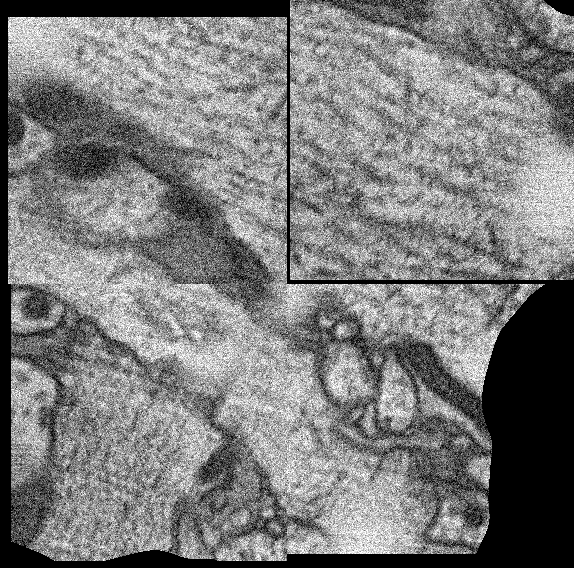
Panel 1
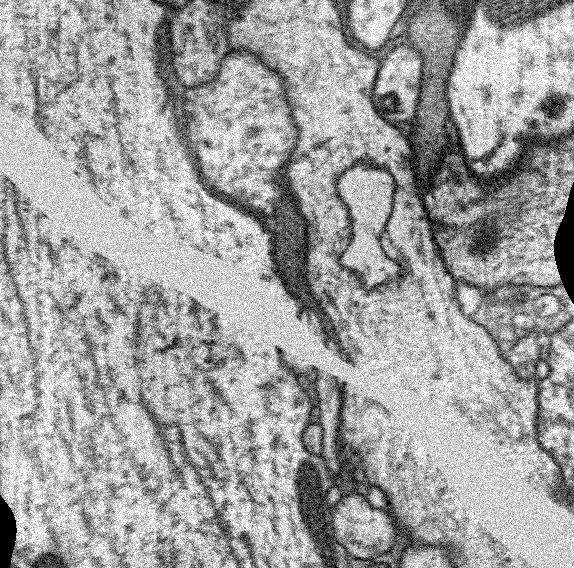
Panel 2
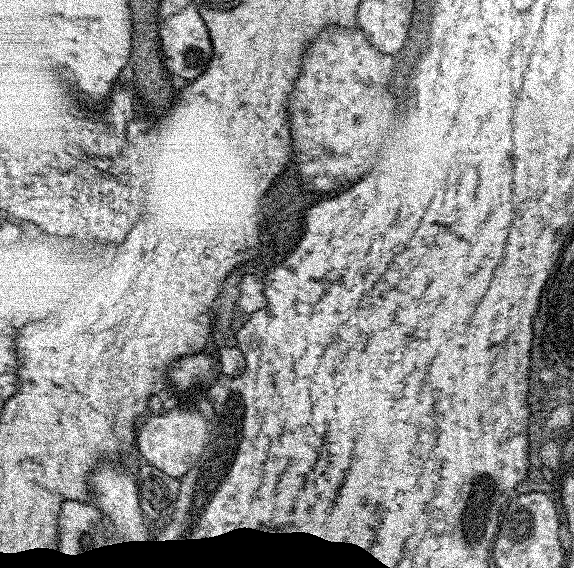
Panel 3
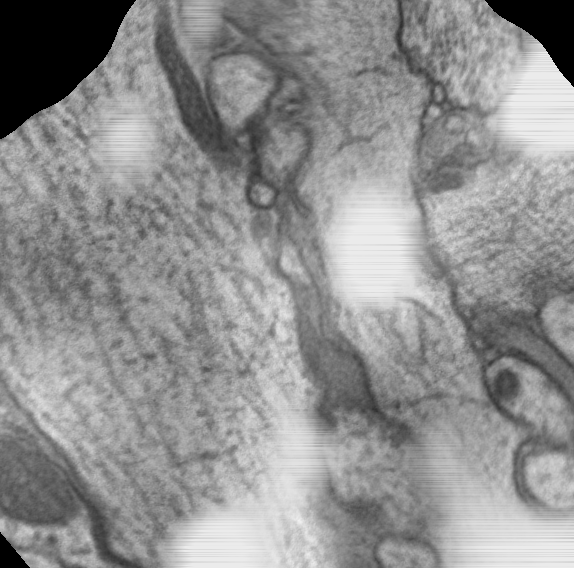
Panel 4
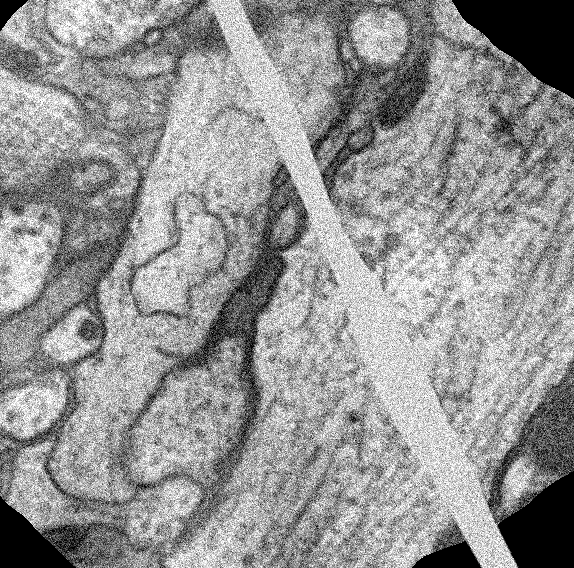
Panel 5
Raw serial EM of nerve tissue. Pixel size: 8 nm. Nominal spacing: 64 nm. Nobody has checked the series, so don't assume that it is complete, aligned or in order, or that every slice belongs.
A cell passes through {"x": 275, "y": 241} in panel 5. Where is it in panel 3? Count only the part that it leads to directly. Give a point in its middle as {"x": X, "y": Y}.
{"x": 252, "y": 298}

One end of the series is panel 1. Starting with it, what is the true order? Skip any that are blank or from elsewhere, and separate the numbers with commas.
1, 4, 3, 2, 5

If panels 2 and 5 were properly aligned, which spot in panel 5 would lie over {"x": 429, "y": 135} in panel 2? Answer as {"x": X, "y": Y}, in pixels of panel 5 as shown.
{"x": 74, "y": 283}

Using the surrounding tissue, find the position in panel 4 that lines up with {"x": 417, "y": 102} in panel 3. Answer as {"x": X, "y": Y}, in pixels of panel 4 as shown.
{"x": 326, "y": 519}

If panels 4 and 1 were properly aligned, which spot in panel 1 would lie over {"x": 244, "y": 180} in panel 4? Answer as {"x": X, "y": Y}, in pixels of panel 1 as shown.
{"x": 367, "y": 331}

